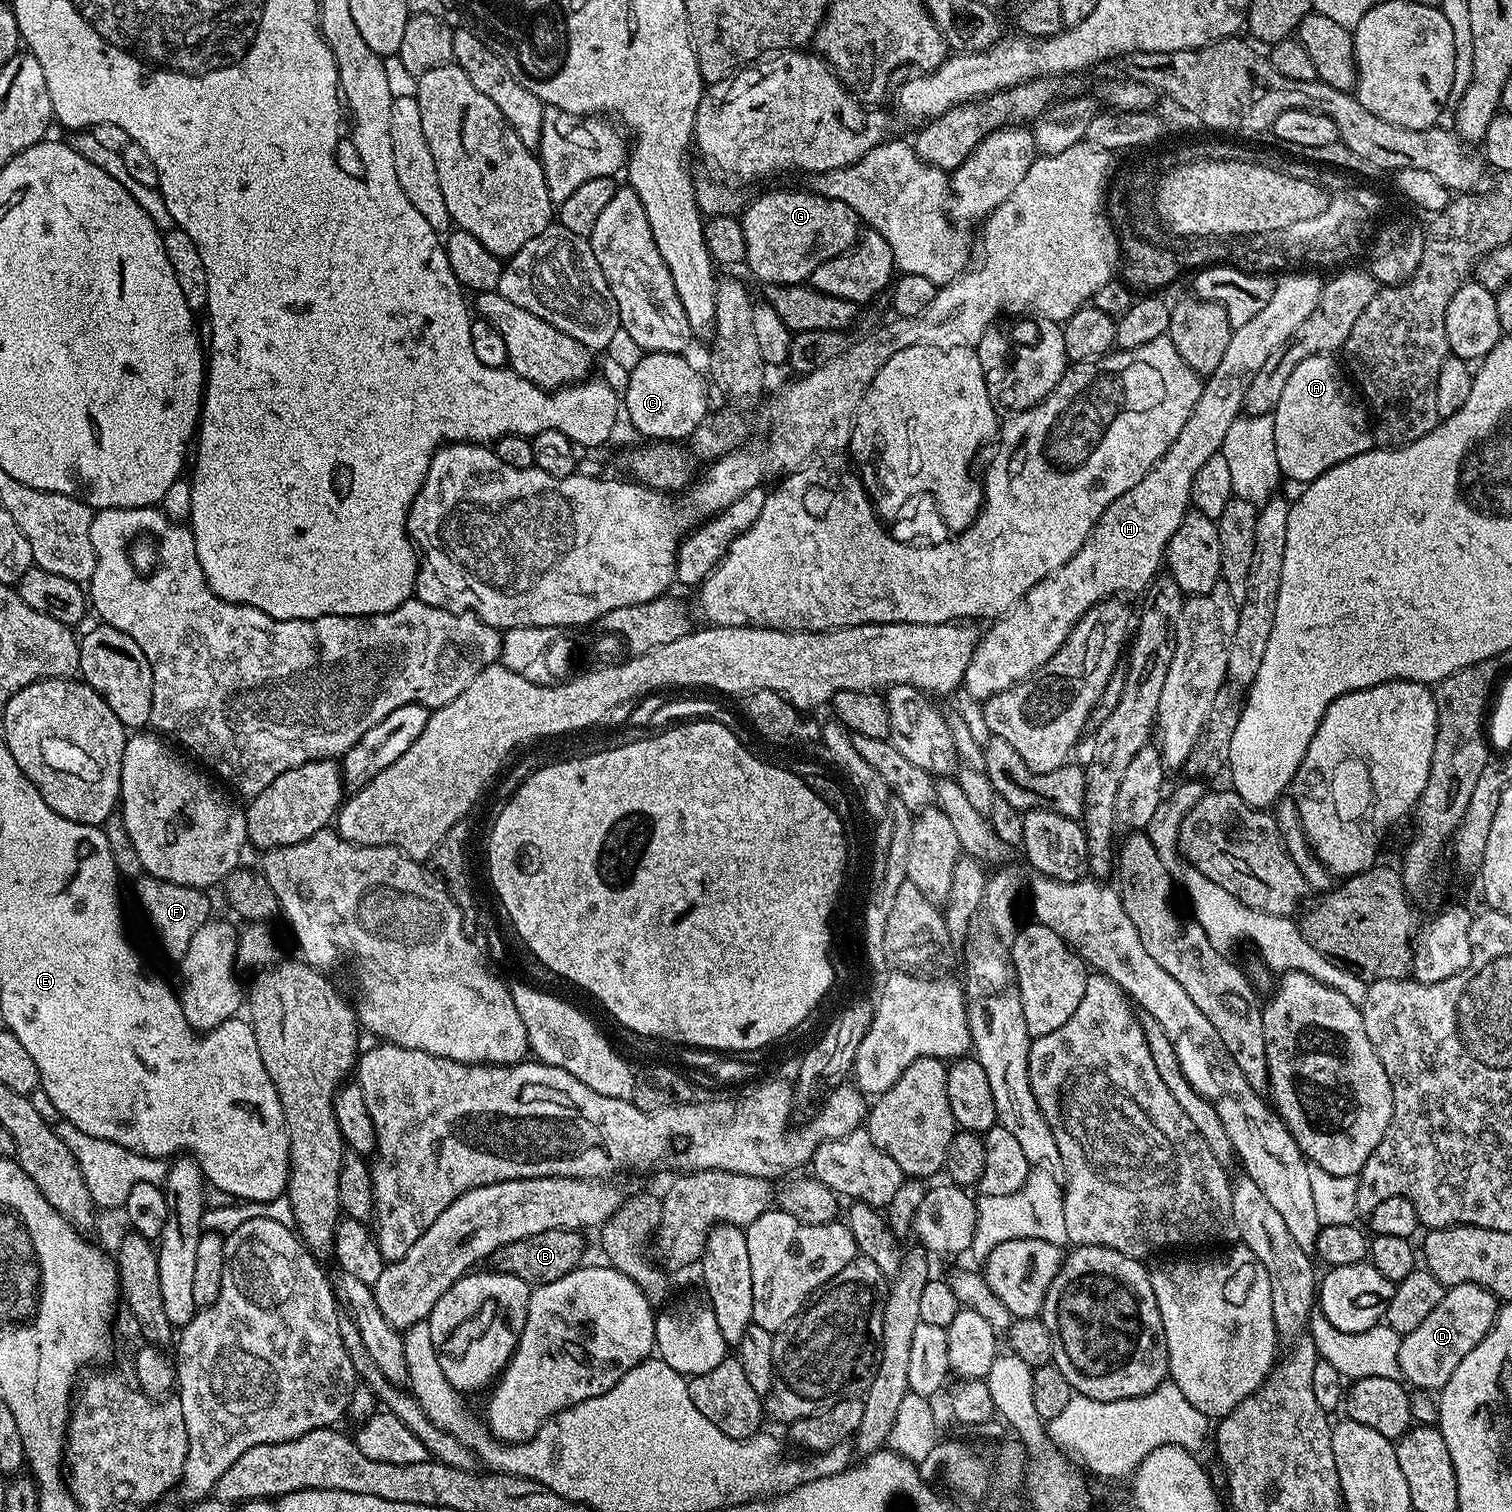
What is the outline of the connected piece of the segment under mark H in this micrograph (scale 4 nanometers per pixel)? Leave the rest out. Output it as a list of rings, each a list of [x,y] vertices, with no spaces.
[[[1292,270],[1287,274],[1281,275],[1281,280],[1275,281],[1276,289],[1274,294],[1270,294],[1270,302],[1266,302],[1266,306],[1262,306],[1262,310],[1258,310],[1258,314],[1254,314],[1254,318],[1250,318],[1250,322],[1246,322],[1246,326],[1235,329],[1230,338],[1230,346],[1226,346],[1226,354],[1222,354],[1222,362],[1218,362],[1218,370],[1214,370],[1203,381],[1200,389],[1200,397],[1198,402],[1194,402],[1194,410],[1190,410],[1190,418],[1186,418],[1186,426],[1182,426],[1182,430],[1178,433],[1178,438],[1174,438],[1174,442],[1166,450],[1166,454],[1162,454],[1162,458],[1156,463],[1155,468],[1152,468],[1142,478],[1142,482],[1138,482],[1138,486],[1134,486],[1126,494],[1122,494],[1122,498],[1118,498],[1114,502],[1110,502],[1110,506],[1105,508],[1102,518],[1098,518],[1098,522],[1092,527],[1092,532],[1088,536],[1088,541],[1084,543],[1078,550],[1078,554],[1074,554],[1074,558],[1070,558],[1070,562],[1066,562],[1056,572],[1050,573],[1046,578],[1042,578],[1042,582],[1038,582],[1028,591],[1023,598],[1016,603],[1015,606],[1003,616],[995,621],[996,624],[987,633],[983,633],[979,643],[976,644],[976,650],[972,655],[970,666],[966,666],[966,674],[964,675],[964,683],[962,685],[963,691],[971,696],[977,702],[989,700],[994,694],[998,694],[1002,690],[1012,688],[1016,684],[1022,683],[1039,673],[1042,665],[1050,662],[1050,658],[1054,658],[1054,654],[1064,643],[1070,634],[1070,630],[1074,630],[1074,626],[1090,609],[1101,600],[1119,597],[1119,592],[1137,592],[1143,593],[1148,585],[1156,579],[1158,573],[1161,571],[1162,565],[1165,563],[1164,551],[1168,548],[1168,539],[1174,534],[1174,530],[1184,521],[1185,516],[1190,510],[1190,501],[1192,499],[1192,482],[1194,474],[1198,474],[1198,470],[1202,468],[1206,458],[1217,455],[1223,446],[1223,438],[1229,433],[1230,426],[1234,425],[1236,419],[1242,416],[1242,409],[1244,407],[1244,399],[1246,398],[1246,390],[1250,390],[1250,382],[1254,382],[1254,374],[1258,374],[1258,370],[1262,370],[1262,366],[1266,366],[1266,358],[1270,358],[1274,353],[1278,352],[1282,345],[1290,338],[1290,334],[1294,334],[1294,330],[1298,330],[1298,326],[1302,326],[1302,322],[1306,322],[1306,318],[1310,318],[1310,314],[1314,311],[1314,306],[1318,306],[1318,298],[1324,289],[1324,280],[1321,277],[1316,277],[1312,270]]]

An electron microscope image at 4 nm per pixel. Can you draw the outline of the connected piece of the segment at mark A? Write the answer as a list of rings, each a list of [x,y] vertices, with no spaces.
[[[1325,354],[1298,362],[1294,374],[1282,386],[1276,411],[1271,413],[1281,477],[1307,482],[1326,474],[1338,462],[1369,452],[1374,446],[1369,409],[1350,383],[1345,369],[1332,360],[1335,359]]]

